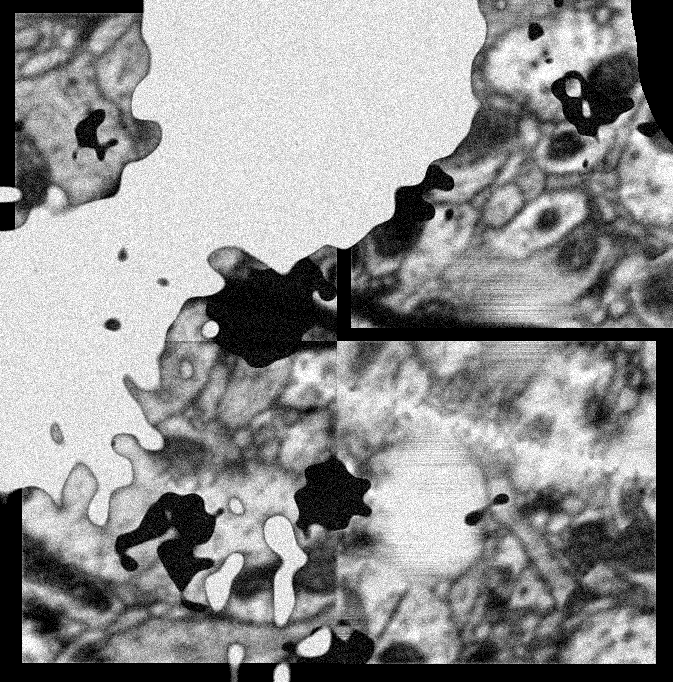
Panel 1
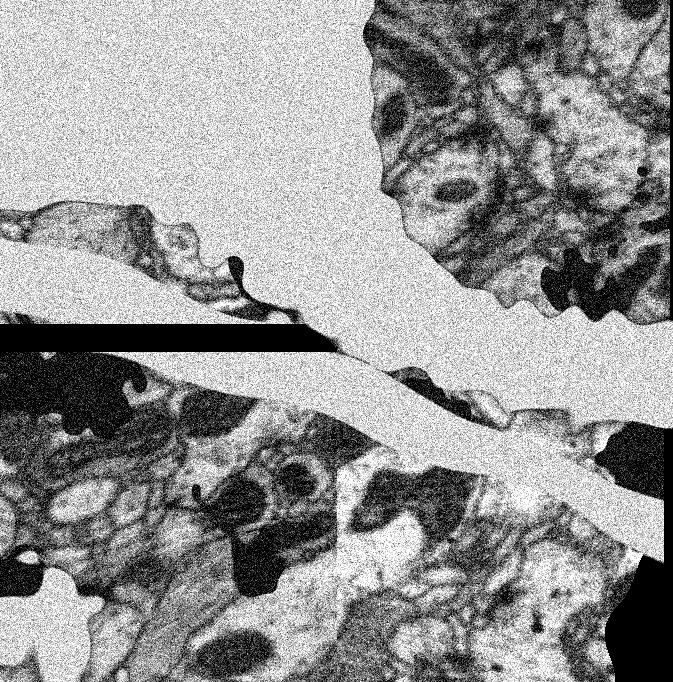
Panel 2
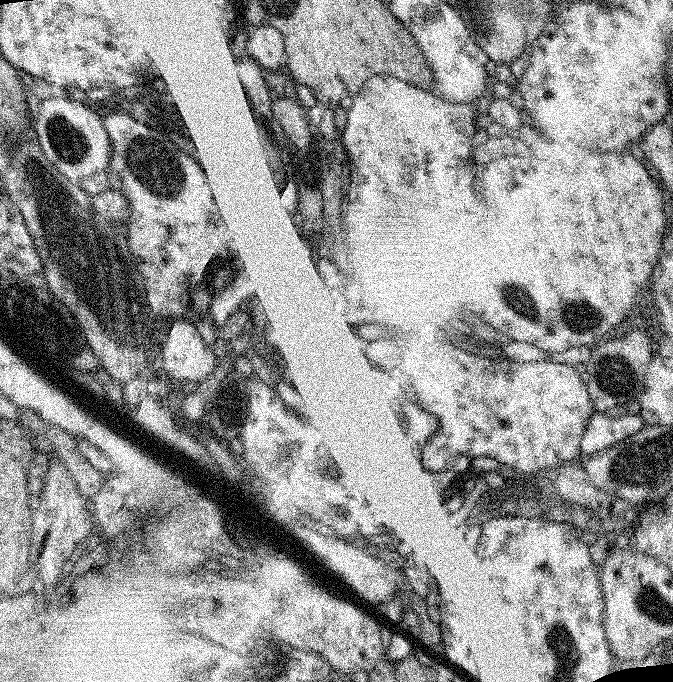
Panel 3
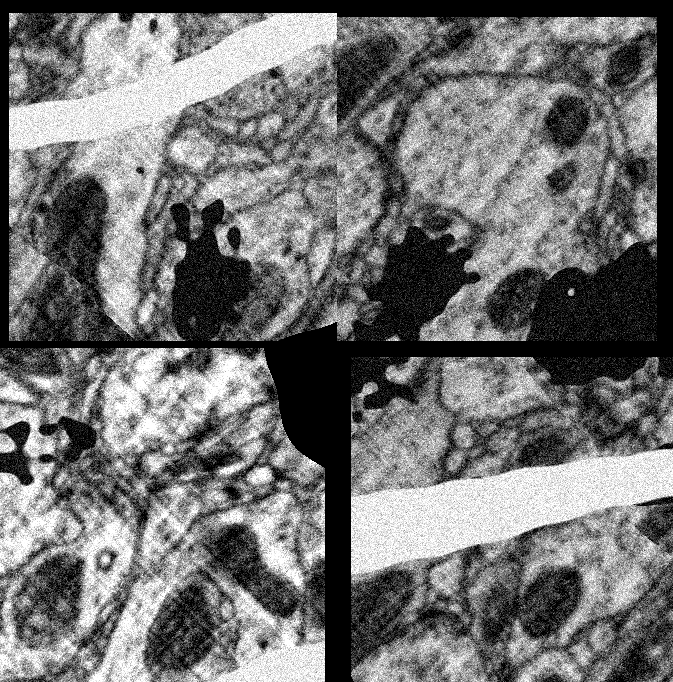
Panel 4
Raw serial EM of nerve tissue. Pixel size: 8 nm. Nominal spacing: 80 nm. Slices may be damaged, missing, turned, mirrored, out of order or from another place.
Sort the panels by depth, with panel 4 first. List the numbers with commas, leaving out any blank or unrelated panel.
4, 3, 1, 2

